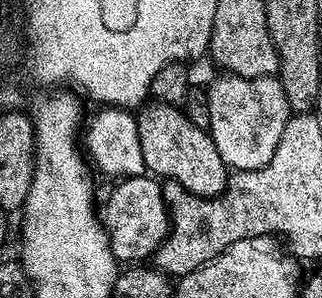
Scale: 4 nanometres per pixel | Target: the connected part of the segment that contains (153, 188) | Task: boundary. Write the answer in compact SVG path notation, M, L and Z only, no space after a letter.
M145 174L121 179L117 184L120 185L102 204L102 223L108 233L110 250L120 262L142 262L146 256L155 257L170 227L168 204L164 201L161 181Z

